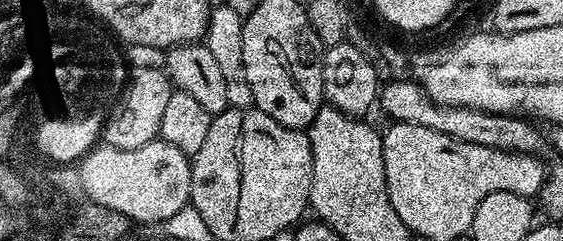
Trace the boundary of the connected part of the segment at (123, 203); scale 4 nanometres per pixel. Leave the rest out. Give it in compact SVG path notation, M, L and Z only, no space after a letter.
M159 138L146 142L146 146L138 146L138 150L118 150L107 146L96 146L79 161L80 184L85 196L102 206L110 206L110 210L118 210L118 214L126 214L129 222L136 220L140 224L159 225L161 220L170 218L170 214L178 214L178 210L189 207L192 198L192 165L190 158L178 146L170 146Z

